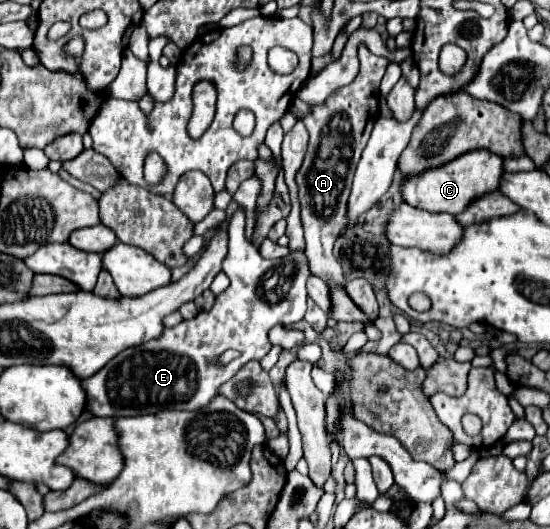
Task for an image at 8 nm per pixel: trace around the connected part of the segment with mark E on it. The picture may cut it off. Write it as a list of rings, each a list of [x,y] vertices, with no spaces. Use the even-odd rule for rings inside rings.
[[[236,211],[228,219],[228,253],[222,261],[222,271],[230,277],[230,285],[226,291],[222,291],[216,297],[214,307],[208,313],[198,313],[190,321],[182,321],[180,325],[166,329],[158,339],[142,343],[138,347],[130,347],[116,355],[114,361],[110,361],[102,371],[92,375],[92,379],[84,379],[82,387],[88,395],[88,405],[86,409],[92,411],[98,417],[136,417],[136,415],[148,415],[156,411],[166,411],[166,409],[186,409],[186,411],[196,411],[206,407],[220,391],[220,387],[230,381],[242,365],[246,365],[252,359],[262,359],[272,343],[268,341],[268,331],[274,325],[282,324],[292,326],[298,321],[302,321],[306,313],[306,281],[310,279],[310,265],[306,253],[300,251],[290,251],[282,259],[264,259],[250,241],[244,237],[244,211]],[[226,349],[236,349],[240,353],[238,359],[234,359],[230,365],[210,365],[210,359],[216,359],[220,351]]]

